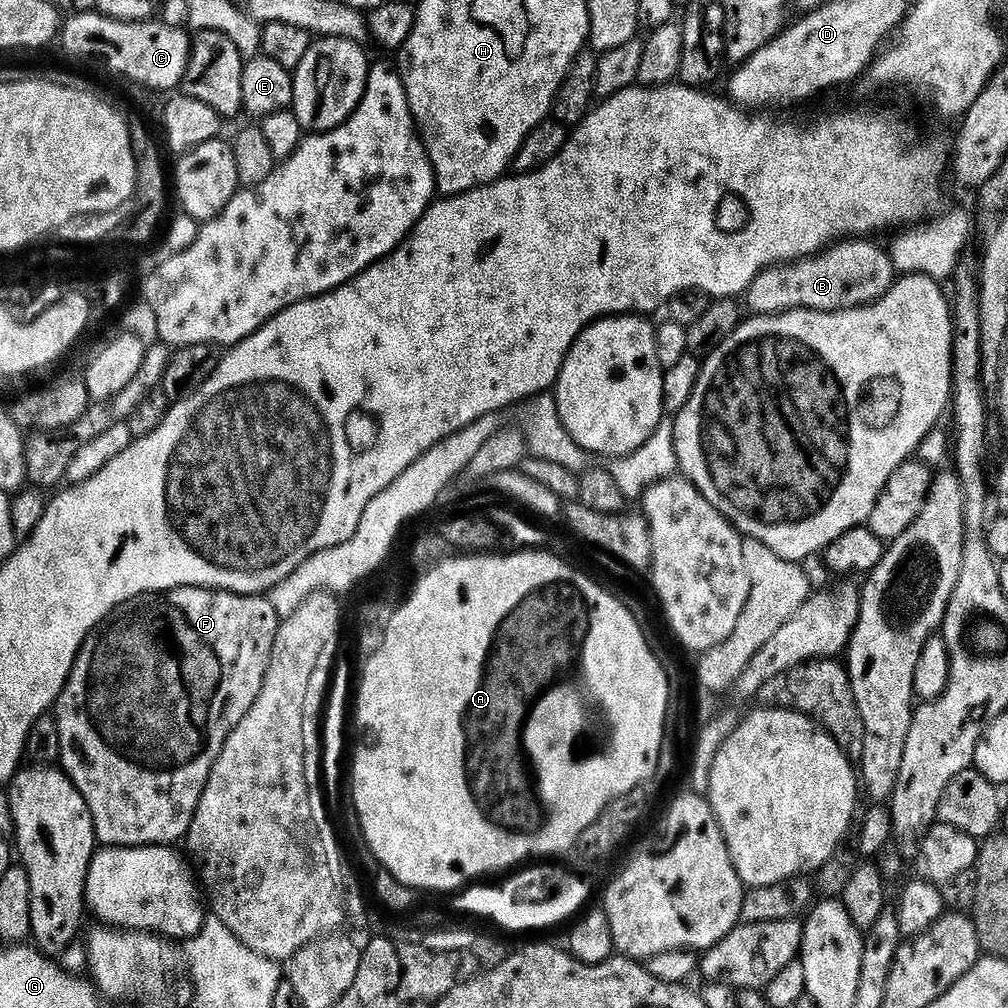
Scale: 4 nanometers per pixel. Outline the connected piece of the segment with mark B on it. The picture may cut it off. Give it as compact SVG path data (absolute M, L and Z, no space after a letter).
M853 238L831 248L817 252L807 260L797 260L790 264L777 264L774 268L766 268L758 273L754 282L750 282L746 293L746 308L757 316L781 316L783 312L841 312L847 308L857 308L870 304L873 300L884 296L888 289L896 283L898 273L891 255L884 252L868 238Z

